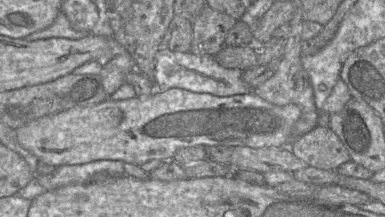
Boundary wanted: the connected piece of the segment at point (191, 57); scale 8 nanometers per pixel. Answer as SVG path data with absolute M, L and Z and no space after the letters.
M162 46L156 55L154 92L164 92L180 88L196 93L208 93L218 97L228 97L254 92L242 78L242 70L221 66L213 56L196 55L192 52L174 52Z

